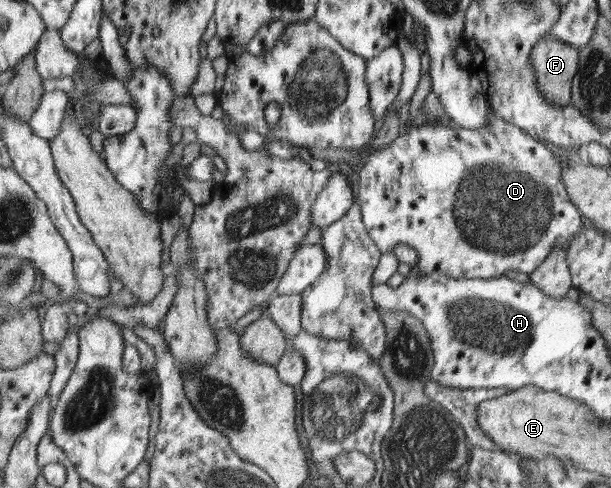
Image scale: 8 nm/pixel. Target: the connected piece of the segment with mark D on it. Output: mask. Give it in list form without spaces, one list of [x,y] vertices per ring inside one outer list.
[[[489,106],[489,111],[491,111],[491,122],[489,122],[489,126],[487,128],[479,128],[479,130],[471,130],[471,129],[465,129],[463,127],[459,127],[457,125],[442,122],[442,125],[439,125],[439,120],[437,123],[432,122],[427,125],[424,120],[424,125],[422,125],[421,121],[421,127],[417,125],[413,125],[413,127],[408,127],[405,132],[399,135],[393,143],[389,143],[385,147],[385,149],[381,149],[381,151],[373,151],[373,153],[369,153],[369,157],[367,159],[367,162],[365,164],[360,165],[359,169],[359,193],[357,193],[357,201],[356,203],[361,208],[362,213],[362,220],[363,223],[366,225],[367,229],[369,229],[369,234],[374,238],[374,242],[379,245],[380,248],[382,248],[383,251],[390,251],[391,248],[397,245],[405,245],[413,248],[418,255],[418,259],[416,262],[416,267],[419,268],[419,270],[422,271],[422,273],[431,273],[435,271],[439,271],[442,273],[445,273],[449,275],[449,277],[453,277],[455,279],[473,279],[473,278],[492,278],[497,276],[503,276],[505,275],[505,272],[508,270],[515,270],[515,271],[521,271],[521,273],[527,273],[528,275],[531,275],[531,272],[535,271],[535,268],[539,267],[539,264],[547,258],[547,255],[551,254],[551,248],[553,246],[563,246],[563,248],[568,248],[569,245],[571,245],[571,242],[573,242],[573,238],[577,236],[577,232],[583,228],[583,221],[582,221],[582,215],[580,211],[575,207],[575,204],[568,198],[568,194],[566,193],[565,187],[562,185],[563,181],[559,178],[560,174],[560,168],[557,162],[557,159],[553,157],[553,153],[545,147],[545,145],[542,145],[542,143],[535,139],[533,136],[529,135],[525,130],[521,129],[520,127],[517,127],[516,125],[513,125],[512,123],[507,123],[493,108]]]

